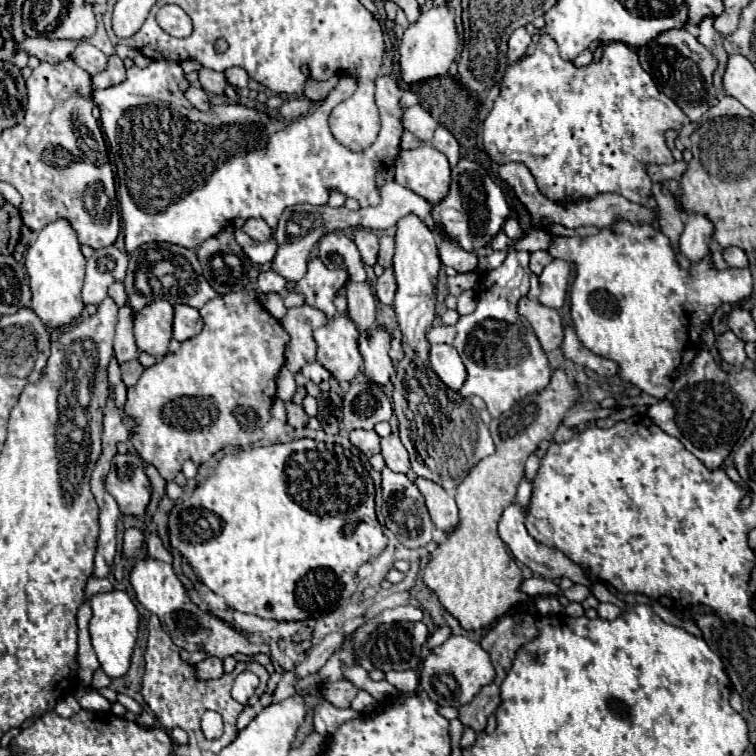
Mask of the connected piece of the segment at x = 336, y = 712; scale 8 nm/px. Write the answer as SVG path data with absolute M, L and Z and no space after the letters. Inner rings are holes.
M324 701L314 709L314 729L316 733L330 737L342 723L356 717L360 717L360 713L356 713L354 709L336 709L328 701Z

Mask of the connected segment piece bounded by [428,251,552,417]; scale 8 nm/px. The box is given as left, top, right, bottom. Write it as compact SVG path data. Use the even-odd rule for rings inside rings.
M508 251L498 269L484 273L478 287L476 309L470 315L462 315L454 325L440 325L428 331L430 343L450 343L458 349L468 371L460 395L482 397L492 417L500 417L500 413L508 411L526 395L544 389L552 375L550 363L532 331L532 325L520 317L516 309L518 299L524 297L530 287L528 261L528 251Z

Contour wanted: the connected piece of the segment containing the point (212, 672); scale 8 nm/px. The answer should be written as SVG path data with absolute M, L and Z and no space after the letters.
M208 657L202 663L196 665L198 669L198 679L218 679L224 675L224 665L222 659L218 657Z

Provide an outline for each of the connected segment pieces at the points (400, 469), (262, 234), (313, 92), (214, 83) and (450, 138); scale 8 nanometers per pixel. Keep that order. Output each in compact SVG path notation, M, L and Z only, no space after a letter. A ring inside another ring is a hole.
M390 435L388 439L382 439L382 455L386 461L386 467L394 473L410 473L410 461L404 445L400 443L398 435Z
M248 219L242 229L244 229L254 241L260 241L260 243L264 243L264 241L268 241L268 239L272 237L272 229L270 229L264 221L260 221L260 219Z
M336 75L330 77L330 79L326 79L326 81L316 81L316 79L308 77L306 83L304 83L304 95L308 99L312 99L312 101L324 101L328 97L330 89L336 85L336 81L338 81Z
M202 67L200 69L200 83L206 91L212 91L216 95L222 95L224 93L224 87L226 87L226 77L222 71L214 71L214 69L206 69Z
M438 127L434 131L432 147L436 147L438 151L442 151L448 157L448 161L450 161L452 167L458 163L458 159L460 159L460 143L456 141L456 137L446 127Z

